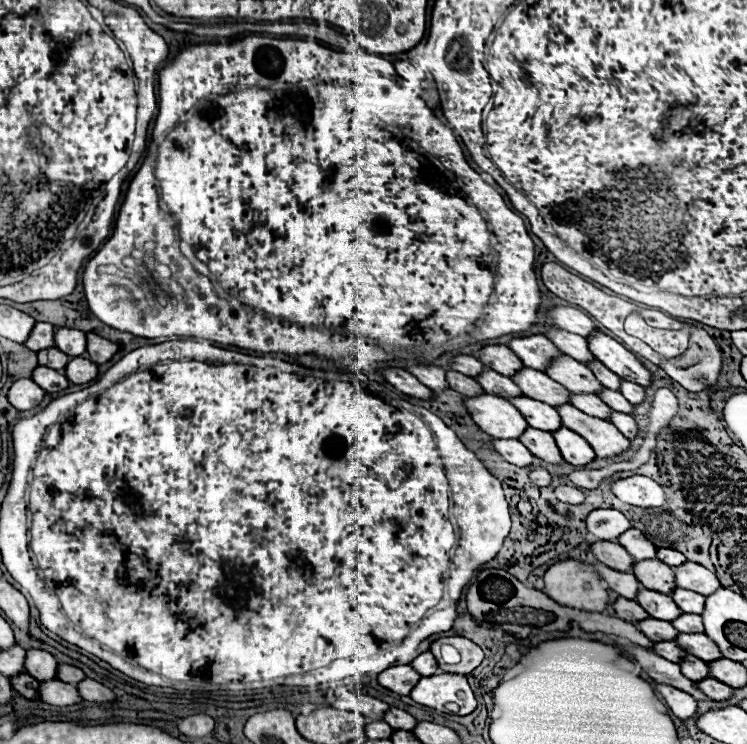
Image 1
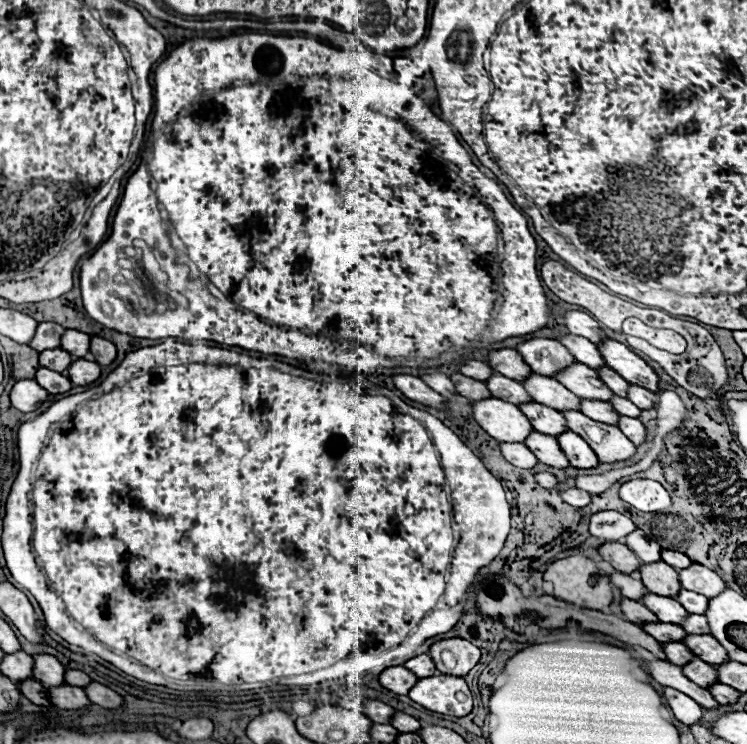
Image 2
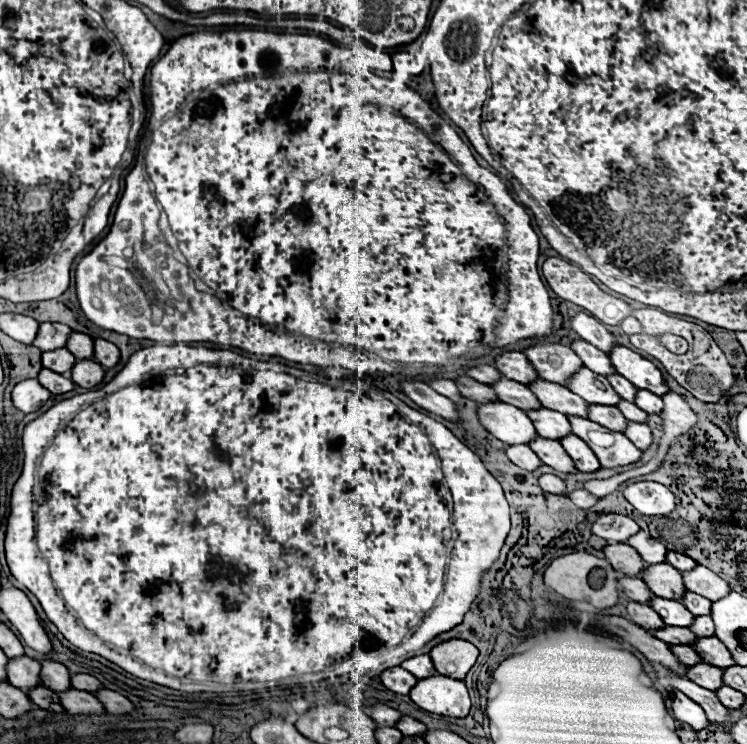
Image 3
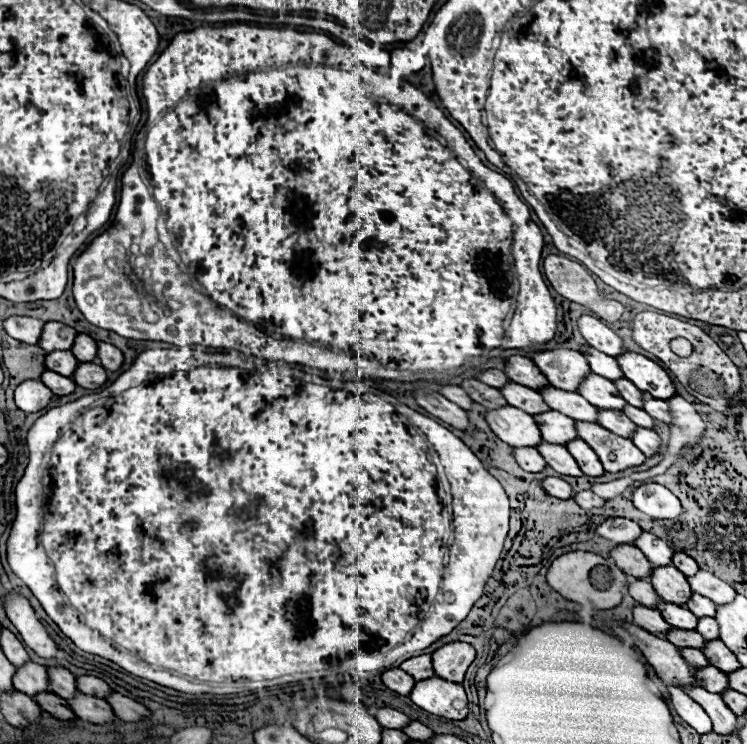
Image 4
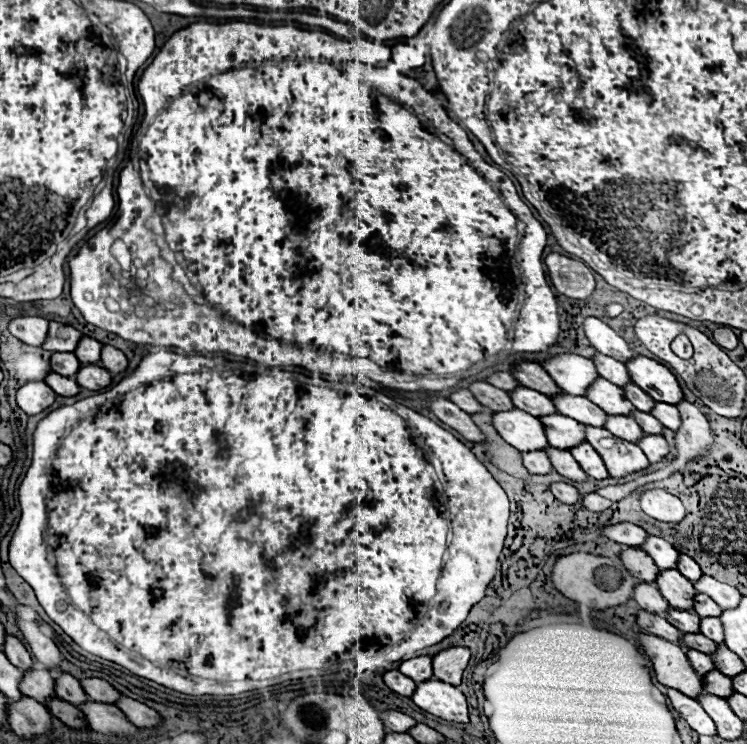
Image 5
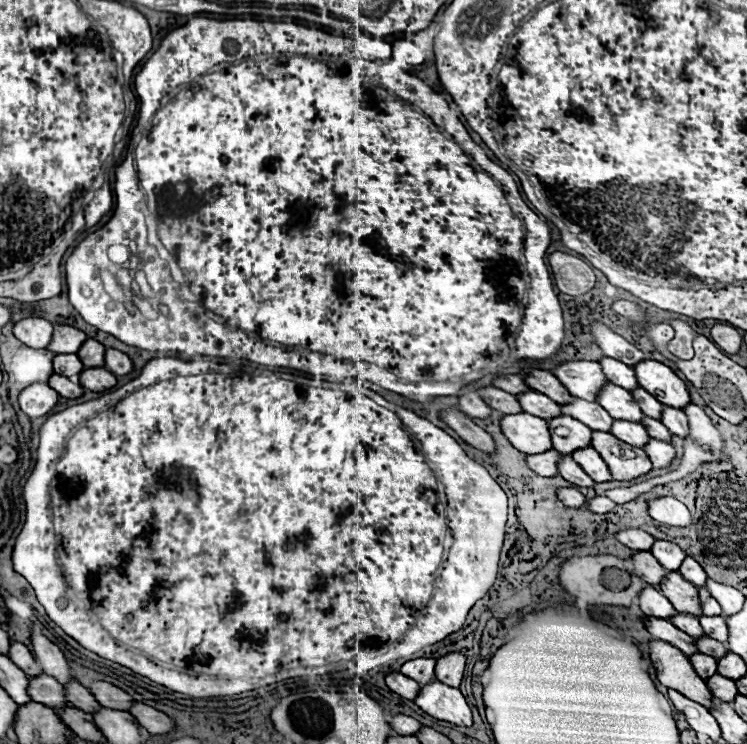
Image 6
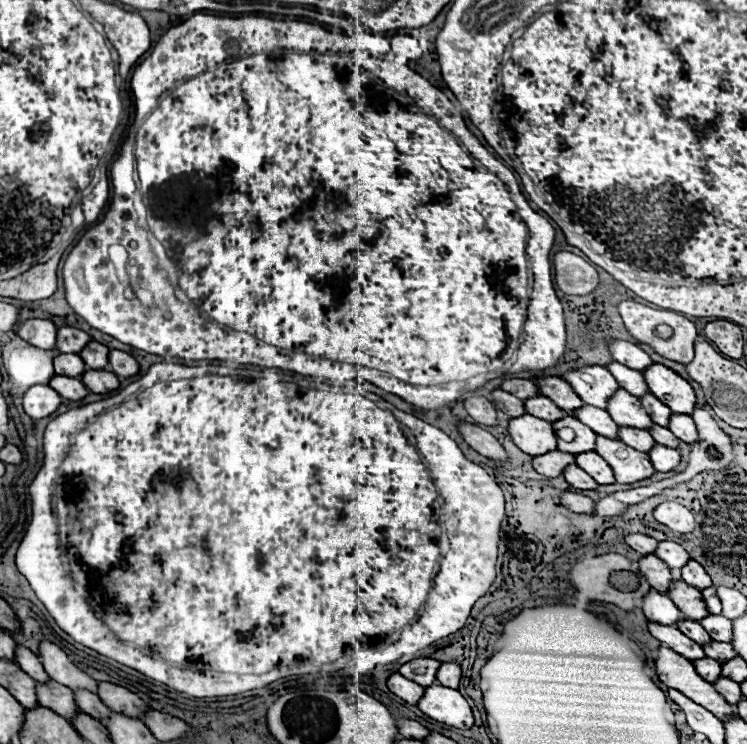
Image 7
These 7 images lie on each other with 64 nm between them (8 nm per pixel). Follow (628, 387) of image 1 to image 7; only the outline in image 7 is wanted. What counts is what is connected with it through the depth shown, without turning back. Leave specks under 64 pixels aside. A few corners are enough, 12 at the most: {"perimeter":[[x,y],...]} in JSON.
{"perimeter":[[672,414],[668,428],[686,444],[698,442],[698,428],[686,414]]}

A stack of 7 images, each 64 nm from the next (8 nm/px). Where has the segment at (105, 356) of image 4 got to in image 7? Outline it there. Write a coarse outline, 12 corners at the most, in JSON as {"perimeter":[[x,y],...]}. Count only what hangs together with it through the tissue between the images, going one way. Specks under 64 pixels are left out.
{"perimeter":[[110,350],[110,370],[120,378],[138,374],[128,352]]}

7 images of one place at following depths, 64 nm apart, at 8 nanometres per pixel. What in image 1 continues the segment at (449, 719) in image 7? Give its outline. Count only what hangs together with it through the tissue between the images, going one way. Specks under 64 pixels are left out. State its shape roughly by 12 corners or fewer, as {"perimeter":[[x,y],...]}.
{"perimeter":[[434,674],[420,678],[410,698],[446,712],[458,704],[458,716],[476,708],[466,676]]}

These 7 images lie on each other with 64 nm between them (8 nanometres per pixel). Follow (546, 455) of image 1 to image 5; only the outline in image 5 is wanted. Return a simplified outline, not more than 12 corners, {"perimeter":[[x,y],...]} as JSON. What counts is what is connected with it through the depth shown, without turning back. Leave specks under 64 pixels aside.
{"perimeter":[[546,448],[558,474],[588,482],[588,476],[578,466],[568,450]]}

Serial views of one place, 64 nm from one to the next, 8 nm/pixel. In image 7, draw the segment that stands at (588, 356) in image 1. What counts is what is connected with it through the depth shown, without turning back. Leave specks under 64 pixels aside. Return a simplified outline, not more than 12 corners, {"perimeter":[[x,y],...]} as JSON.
{"perimeter":[[612,362],[608,370],[628,394],[642,398],[650,392],[644,374]]}

